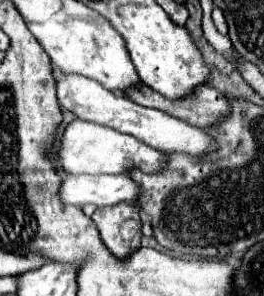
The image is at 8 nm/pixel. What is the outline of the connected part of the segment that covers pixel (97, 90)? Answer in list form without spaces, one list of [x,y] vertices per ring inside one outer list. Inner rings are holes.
[[[52,71],[52,77],[56,81],[56,91],[58,91],[58,103],[62,109],[74,113],[78,119],[84,121],[92,121],[104,127],[112,127],[120,133],[132,135],[138,141],[158,149],[158,151],[180,151],[180,153],[188,153],[192,157],[200,157],[206,151],[214,149],[214,139],[206,135],[204,129],[200,127],[192,127],[186,121],[180,121],[168,113],[162,113],[158,109],[150,109],[144,105],[134,103],[132,99],[128,99],[126,95],[118,95],[114,91],[104,89],[98,81],[92,81],[88,77],[82,75],[74,75],[74,73],[62,73],[62,71]]]

